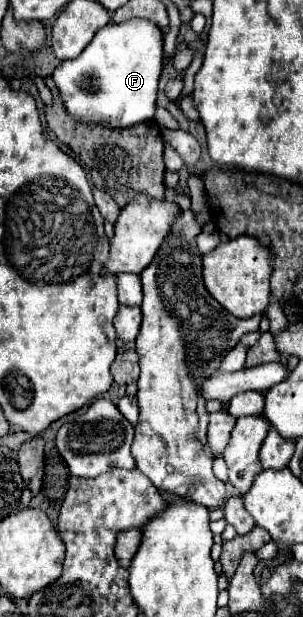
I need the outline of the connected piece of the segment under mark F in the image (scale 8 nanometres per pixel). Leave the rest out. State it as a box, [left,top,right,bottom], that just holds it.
[53,18,163,128]

